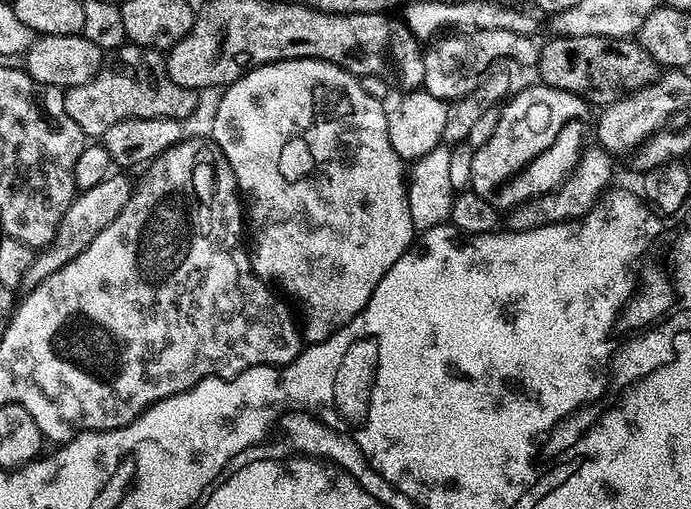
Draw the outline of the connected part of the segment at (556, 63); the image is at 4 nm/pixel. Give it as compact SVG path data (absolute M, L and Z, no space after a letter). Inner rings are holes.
M556 34L553 40L540 44L540 61L537 64L539 83L573 92L575 96L583 96L585 100L596 106L612 104L624 96L650 86L660 79L662 69L650 58L650 54L635 39L622 36L565 36Z

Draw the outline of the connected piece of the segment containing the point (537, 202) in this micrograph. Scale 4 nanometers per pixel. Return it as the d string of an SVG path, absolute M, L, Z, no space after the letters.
M592 146L581 155L575 171L568 176L560 187L545 196L539 196L529 200L519 207L511 209L506 216L506 228L509 232L525 232L526 230L538 230L542 226L551 224L567 224L579 222L597 207L600 195L609 191L608 183L612 180L613 157L609 156L603 148Z

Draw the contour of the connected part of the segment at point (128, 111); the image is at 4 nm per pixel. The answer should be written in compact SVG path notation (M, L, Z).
M128 42L111 53L110 59L90 82L64 92L66 114L78 122L85 137L102 138L114 122L130 118L170 118L181 122L196 112L197 89L178 86L170 78L165 57L154 48Z

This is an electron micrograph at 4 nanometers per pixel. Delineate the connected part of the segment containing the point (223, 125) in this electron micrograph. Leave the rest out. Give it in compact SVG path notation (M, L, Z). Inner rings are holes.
M325 60L262 64L219 93L220 101L212 116L211 139L226 162L230 162L237 189L246 197L250 236L252 232L256 243L252 268L261 280L281 284L304 303L302 336L308 344L321 344L359 316L386 270L414 244L408 200L400 200L400 188L392 188L392 180L406 180L402 161L388 156L388 164L376 160L376 168L356 168L344 156L332 156L336 152L336 116L332 116L332 104L328 104L328 116L320 112L320 104L324 104L328 88L348 88L348 96L352 96L352 84L336 80L337 68Z

